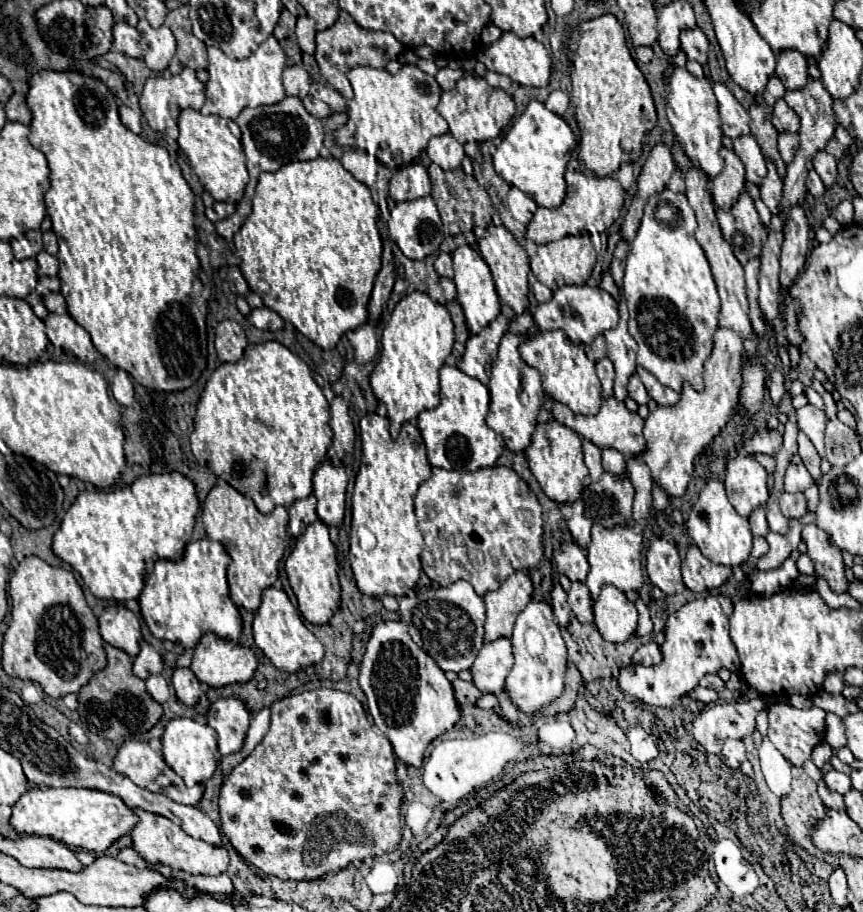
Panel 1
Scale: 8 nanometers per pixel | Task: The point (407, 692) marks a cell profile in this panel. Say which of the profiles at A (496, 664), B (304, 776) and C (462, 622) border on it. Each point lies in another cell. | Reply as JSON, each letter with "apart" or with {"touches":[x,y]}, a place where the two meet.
{"A":"apart","B":{"touches":[382,733]},"C":{"touches":[420,646]}}

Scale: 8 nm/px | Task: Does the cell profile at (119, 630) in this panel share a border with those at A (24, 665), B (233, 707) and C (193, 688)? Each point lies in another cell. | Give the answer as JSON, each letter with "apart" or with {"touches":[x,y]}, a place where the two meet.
{"A":{"touches":[98,629]},"B":"apart","C":"apart"}

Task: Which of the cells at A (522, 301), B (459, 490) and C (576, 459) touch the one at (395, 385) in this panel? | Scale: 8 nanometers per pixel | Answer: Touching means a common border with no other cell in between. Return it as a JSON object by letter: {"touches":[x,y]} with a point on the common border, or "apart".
{"A":"apart","B":"apart","C":"apart"}

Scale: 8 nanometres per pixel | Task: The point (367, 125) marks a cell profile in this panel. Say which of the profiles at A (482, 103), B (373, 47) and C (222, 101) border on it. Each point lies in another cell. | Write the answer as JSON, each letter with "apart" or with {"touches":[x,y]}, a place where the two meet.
{"A":{"touches":[440,114]},"B":{"touches":[355,67]},"C":"apart"}

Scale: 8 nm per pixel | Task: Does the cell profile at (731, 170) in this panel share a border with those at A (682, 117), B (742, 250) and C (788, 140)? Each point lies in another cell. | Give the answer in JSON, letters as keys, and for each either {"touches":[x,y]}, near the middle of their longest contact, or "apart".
{"A":{"touches":[723,163]},"B":{"touches":[732,204]},"C":"apart"}

